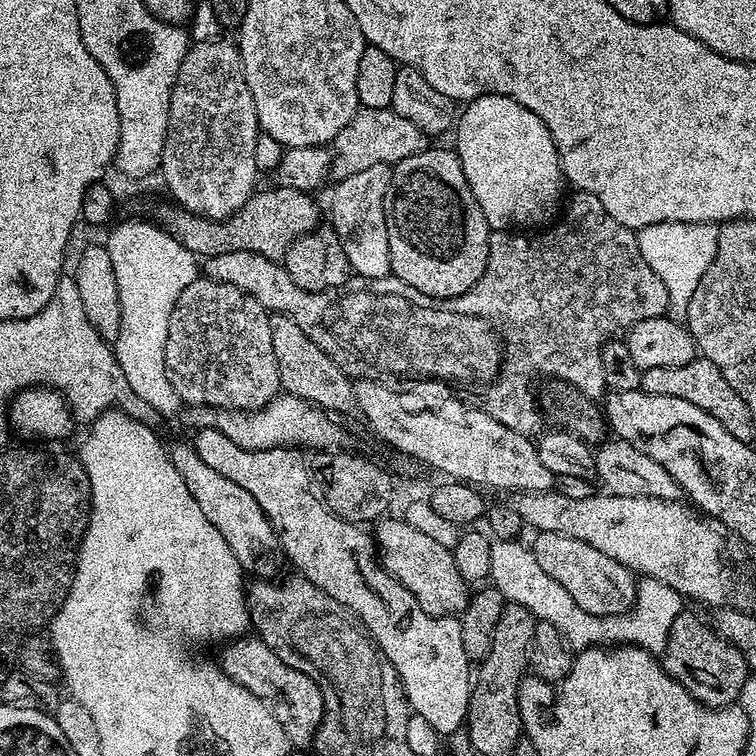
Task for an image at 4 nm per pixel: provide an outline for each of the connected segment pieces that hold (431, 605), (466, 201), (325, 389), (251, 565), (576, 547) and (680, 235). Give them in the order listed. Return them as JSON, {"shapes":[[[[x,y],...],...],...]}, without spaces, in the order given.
{"shapes":[[[[402,518],[388,519],[381,519],[375,525],[374,543],[380,567],[385,568],[395,580],[402,582],[410,594],[414,594],[418,606],[422,606],[426,614],[450,616],[463,612],[470,599],[470,588],[458,574],[452,549],[434,542],[434,538],[422,534],[422,530],[414,530],[414,526]]],[[[425,147],[424,151],[410,158],[402,158],[391,169],[392,177],[384,199],[386,238],[390,242],[391,275],[406,286],[422,290],[434,298],[450,298],[468,292],[480,279],[488,265],[489,227],[462,170],[455,151]]],[[[273,315],[269,322],[271,345],[274,346],[274,358],[277,359],[280,387],[287,395],[302,398],[308,404],[324,409],[329,414],[352,412],[353,381],[343,372],[341,365],[330,359],[302,330],[292,321],[291,316]]],[[[184,442],[171,446],[170,457],[174,470],[178,470],[182,482],[186,482],[186,490],[190,490],[194,502],[198,502],[198,510],[202,510],[202,514],[210,518],[212,525],[218,526],[218,534],[226,538],[226,546],[234,550],[234,558],[238,558],[245,573],[256,578],[279,577],[280,560],[282,564],[280,537],[276,535],[274,526],[266,518],[262,506],[254,502],[254,496],[242,490],[242,486],[238,486],[236,482],[230,482],[230,478],[222,478],[218,470],[210,470],[210,466],[206,466],[206,462],[198,458],[191,443]]],[[[541,532],[536,540],[536,564],[543,575],[550,577],[586,614],[615,618],[632,611],[636,603],[637,577],[629,572],[614,558],[606,558],[602,550],[594,550],[586,542],[578,542],[578,538],[566,538],[566,534],[550,534]]],[[[658,222],[654,226],[646,226],[636,232],[638,250],[642,250],[642,258],[662,278],[662,286],[666,286],[668,295],[667,315],[673,320],[683,321],[688,315],[690,298],[694,298],[694,290],[698,290],[698,282],[702,282],[702,274],[714,262],[714,254],[718,250],[718,228],[715,224],[699,224],[698,222]]]]}

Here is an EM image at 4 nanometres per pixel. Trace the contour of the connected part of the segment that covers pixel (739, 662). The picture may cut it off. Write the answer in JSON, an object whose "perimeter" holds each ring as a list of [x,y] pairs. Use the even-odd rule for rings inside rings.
{"perimeter":[[[691,610],[682,611],[678,618],[674,618],[674,626],[670,626],[670,634],[666,638],[662,663],[674,682],[681,684],[692,697],[708,708],[727,708],[729,704],[737,703],[742,686],[750,675],[744,655],[733,644],[726,642],[726,638],[718,635],[709,621],[707,624]]]}

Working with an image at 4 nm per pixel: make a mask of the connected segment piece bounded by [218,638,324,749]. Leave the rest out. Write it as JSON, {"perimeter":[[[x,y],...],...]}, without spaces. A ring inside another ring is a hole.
{"perimeter":[[[237,638],[223,645],[224,653],[218,661],[224,675],[231,676],[236,683],[241,684],[250,694],[258,699],[274,714],[274,718],[282,726],[289,745],[293,749],[313,747],[316,731],[324,716],[324,695],[322,690],[306,674],[288,667],[259,638]]]}

